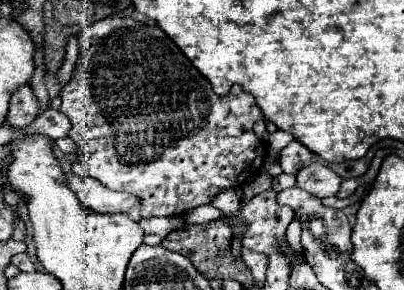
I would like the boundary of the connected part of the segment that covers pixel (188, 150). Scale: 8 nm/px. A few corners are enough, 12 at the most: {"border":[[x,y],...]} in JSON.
{"border":[[158,28],[80,32],[72,170],[178,216],[262,170],[262,120]]}

